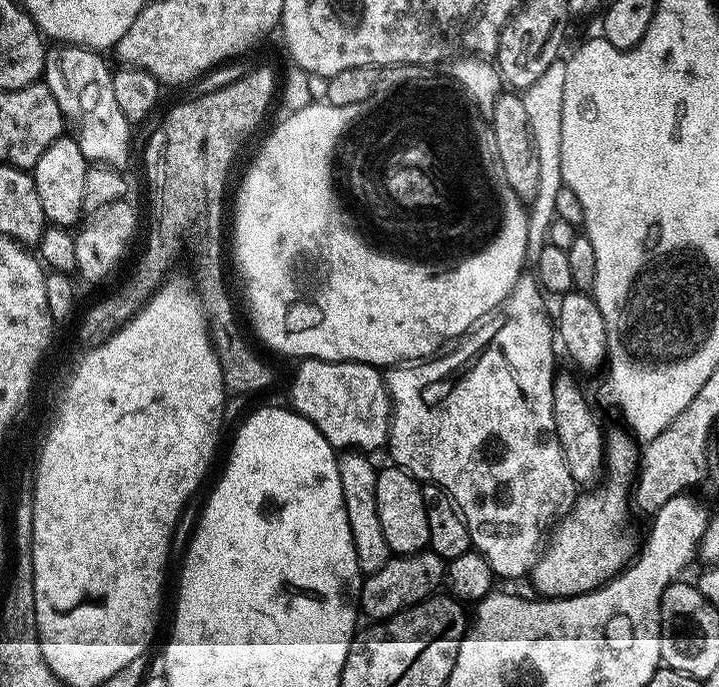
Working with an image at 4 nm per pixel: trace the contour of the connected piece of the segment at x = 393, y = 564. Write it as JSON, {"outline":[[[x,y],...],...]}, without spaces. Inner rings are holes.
{"outline":[[[430,550],[415,552],[409,556],[393,555],[382,566],[382,570],[369,573],[363,577],[358,597],[358,608],[369,616],[369,621],[389,620],[410,606],[428,599],[437,591],[436,587],[444,584],[446,561]]]}

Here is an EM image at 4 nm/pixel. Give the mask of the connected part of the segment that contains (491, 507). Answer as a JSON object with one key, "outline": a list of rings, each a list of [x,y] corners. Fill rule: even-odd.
{"outline":[[[521,275],[503,304],[452,346],[457,348],[423,362],[389,367],[386,372],[388,396],[392,400],[392,424],[386,445],[386,452],[392,455],[391,463],[448,493],[468,524],[472,548],[490,562],[493,577],[501,576],[504,580],[531,573],[550,529],[571,510],[578,497],[578,486],[570,478],[554,430],[558,348],[554,343],[554,320],[551,315],[548,317],[544,299],[535,275]]]}

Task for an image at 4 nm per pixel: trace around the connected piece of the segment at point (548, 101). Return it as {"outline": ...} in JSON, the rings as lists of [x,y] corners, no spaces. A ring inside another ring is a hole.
{"outline":[[[565,59],[555,60],[534,82],[533,86],[523,91],[523,105],[526,116],[530,120],[533,144],[539,160],[538,194],[530,201],[528,222],[525,226],[527,234],[527,258],[525,263],[532,268],[538,264],[539,256],[545,250],[548,239],[549,226],[556,219],[556,197],[558,190],[563,186],[561,178],[561,146],[562,146],[562,95],[563,85],[566,82]]]}

